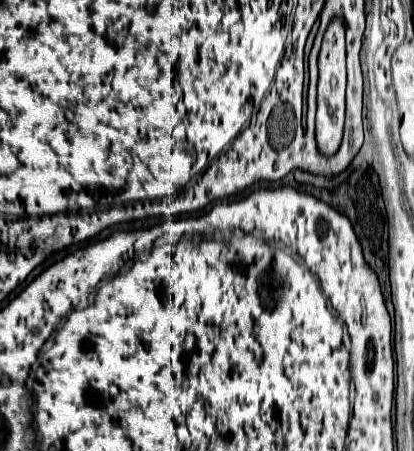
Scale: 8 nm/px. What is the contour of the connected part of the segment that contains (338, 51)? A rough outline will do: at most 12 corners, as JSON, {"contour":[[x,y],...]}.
{"contour":[[344,23],[320,51],[316,139],[336,153],[344,129]]}

